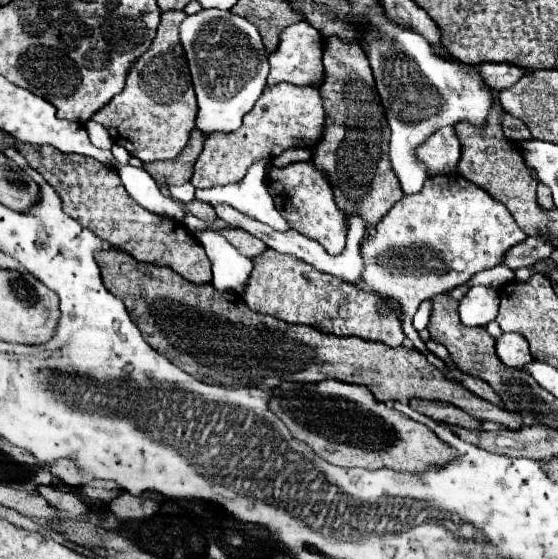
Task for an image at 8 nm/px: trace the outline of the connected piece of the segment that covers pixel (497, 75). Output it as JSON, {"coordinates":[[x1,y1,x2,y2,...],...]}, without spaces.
{"coordinates":[[481,64,481,74,493,90,501,92,513,86,525,74,525,70,511,64]]}

